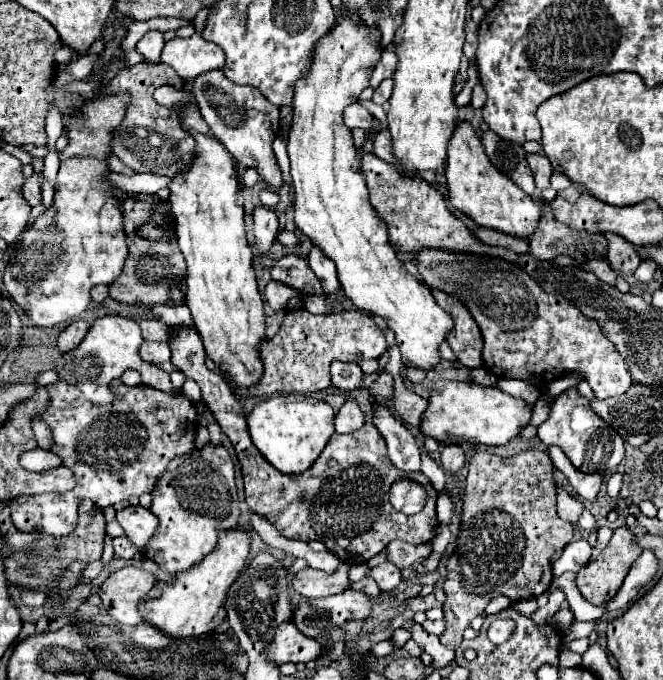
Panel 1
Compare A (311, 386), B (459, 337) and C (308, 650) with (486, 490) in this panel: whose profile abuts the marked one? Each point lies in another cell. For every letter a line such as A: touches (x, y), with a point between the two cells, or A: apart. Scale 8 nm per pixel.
A: apart
B: apart
C: apart

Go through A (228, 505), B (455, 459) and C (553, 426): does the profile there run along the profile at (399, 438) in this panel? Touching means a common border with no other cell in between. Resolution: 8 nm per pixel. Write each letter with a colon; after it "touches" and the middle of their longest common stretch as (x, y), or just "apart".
A: apart
B: apart
C: apart

